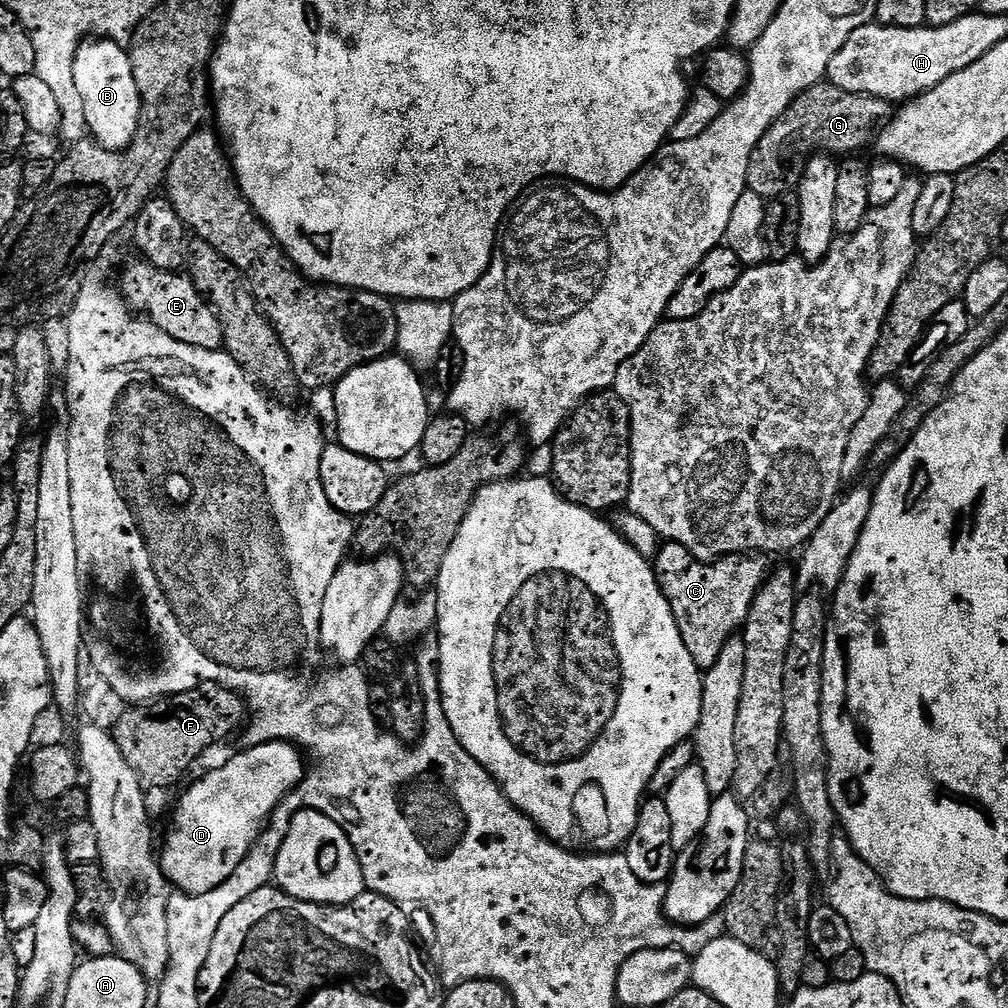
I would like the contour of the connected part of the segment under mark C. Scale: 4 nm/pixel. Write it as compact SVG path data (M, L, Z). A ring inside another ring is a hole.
M664 542L654 559L656 580L662 594L670 602L670 610L678 622L682 642L690 650L690 658L702 670L714 666L722 646L744 627L750 606L764 585L770 571L769 557L764 554L724 556L720 560L695 560L686 546Z

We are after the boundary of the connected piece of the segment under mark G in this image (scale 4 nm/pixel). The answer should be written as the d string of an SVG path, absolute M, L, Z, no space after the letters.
M821 82L810 86L780 115L779 120L773 122L770 130L758 142L754 154L748 163L748 187L747 191L764 197L765 201L771 202L777 198L784 198L789 195L788 191L799 185L804 165L812 159L814 154L837 154L836 152L848 152L844 154L856 154L859 148L864 148L873 143L878 129L889 119L889 101L877 96L866 94L854 94L842 90L838 86L827 82Z

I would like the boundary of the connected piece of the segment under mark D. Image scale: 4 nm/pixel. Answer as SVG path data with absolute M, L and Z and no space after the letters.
M275 740L269 744L253 744L243 750L245 752L230 757L225 764L210 769L201 780L194 781L181 794L180 801L176 804L176 813L172 816L172 829L164 840L164 853L159 853L158 859L169 885L173 889L187 892L189 896L206 894L206 890L222 886L222 882L226 882L226 878L230 878L230 874L238 870L242 858L246 858L248 851L257 843L260 831L265 831L274 809L304 778L306 760L301 749L295 744Z

